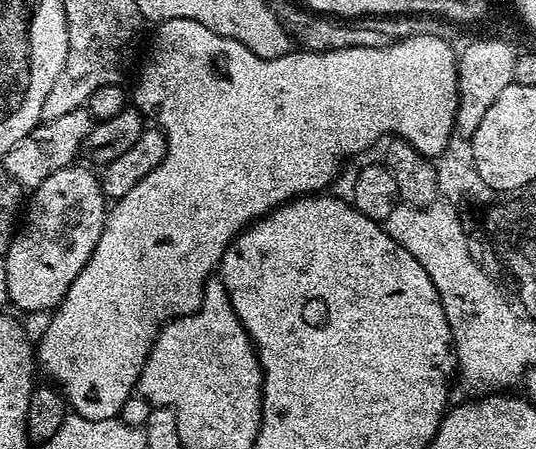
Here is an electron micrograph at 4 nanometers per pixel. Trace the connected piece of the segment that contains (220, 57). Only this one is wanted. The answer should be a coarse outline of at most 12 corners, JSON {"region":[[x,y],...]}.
{"region":[[158,22],[165,159],[110,206],[37,365],[113,421],[253,221],[394,135],[438,158],[456,50],[265,59]]}

